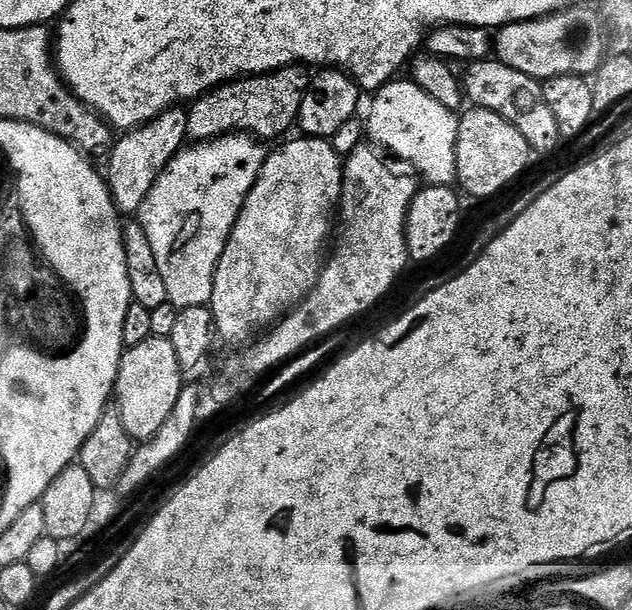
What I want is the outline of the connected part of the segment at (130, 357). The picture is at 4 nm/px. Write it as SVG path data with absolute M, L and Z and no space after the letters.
M149 335L147 339L138 341L133 348L131 345L120 359L114 393L114 406L120 411L122 426L126 426L126 434L130 434L136 442L149 440L154 434L158 434L158 430L162 430L162 422L170 418L170 410L174 410L180 392L186 386L185 373L180 367L178 354L174 350L171 339L154 335Z

